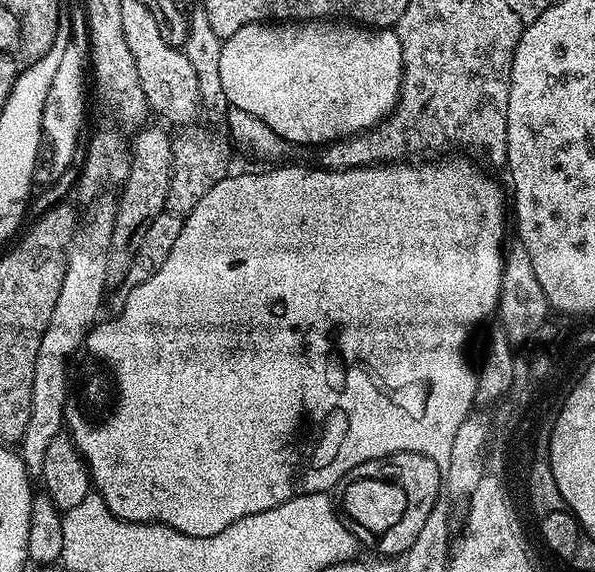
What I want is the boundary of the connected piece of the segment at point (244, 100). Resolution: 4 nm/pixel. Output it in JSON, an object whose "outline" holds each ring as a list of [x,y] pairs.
{"outline":[[[314,19],[297,24],[258,23],[239,27],[239,31],[235,31],[235,35],[224,38],[219,55],[219,75],[223,79],[223,91],[229,105],[248,111],[250,115],[255,115],[255,119],[263,119],[263,123],[267,123],[267,127],[271,127],[271,131],[275,131],[275,135],[279,135],[294,146],[317,145],[316,147],[321,147],[328,142],[339,141],[343,137],[353,137],[365,129],[374,129],[379,122],[384,121],[396,109],[403,79],[403,47],[399,47],[399,39],[392,28],[374,28],[370,31],[356,23],[334,23],[329,19]]]}

